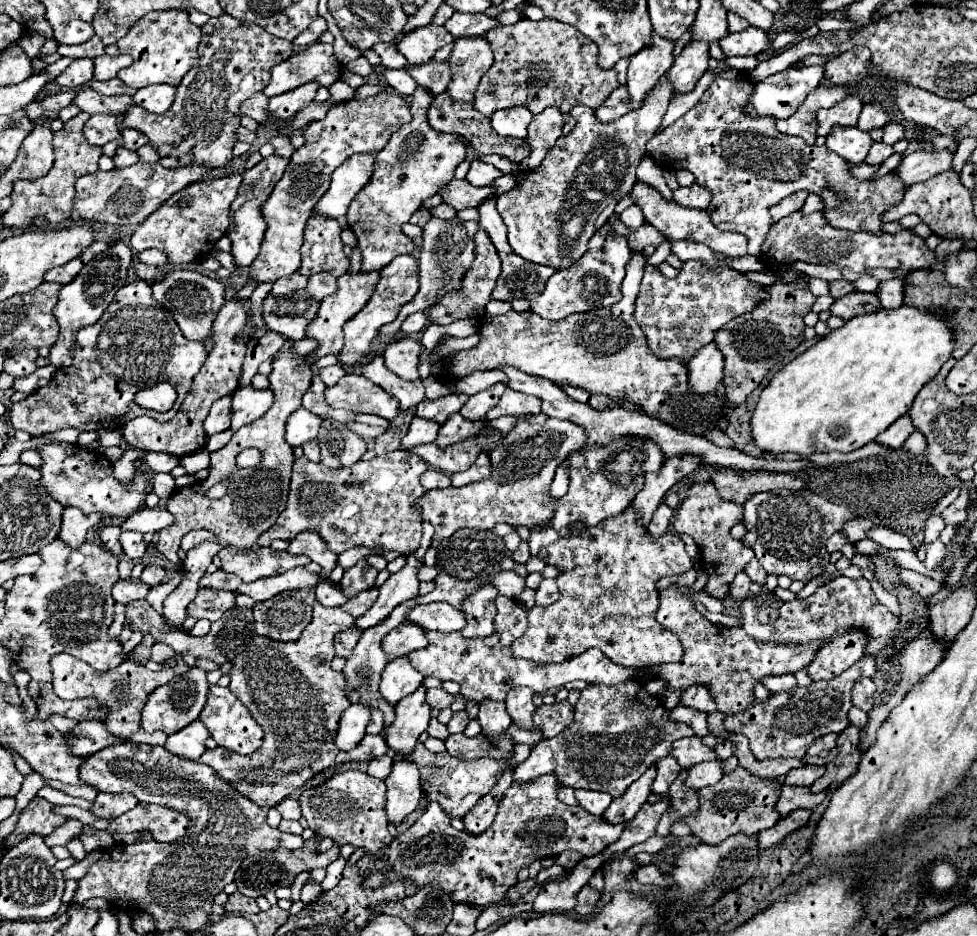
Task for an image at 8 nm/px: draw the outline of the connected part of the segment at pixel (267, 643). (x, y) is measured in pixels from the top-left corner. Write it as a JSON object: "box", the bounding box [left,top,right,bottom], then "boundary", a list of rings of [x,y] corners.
{"box":[198,602,388,808],"boundary":[[[318,602],[314,604],[312,622],[306,626],[304,634],[296,642],[272,642],[270,638],[258,638],[247,646],[244,652],[240,653],[232,661],[230,670],[230,692],[248,708],[252,718],[260,724],[264,730],[264,742],[262,748],[258,748],[254,754],[242,756],[236,752],[228,752],[226,748],[214,748],[206,750],[198,762],[210,766],[216,776],[226,780],[236,792],[240,792],[244,798],[252,800],[260,808],[276,806],[280,800],[290,796],[296,788],[304,786],[310,778],[316,774],[340,766],[344,762],[370,762],[376,758],[382,758],[388,752],[388,746],[384,742],[384,736],[364,736],[360,746],[352,752],[340,752],[336,746],[332,746],[332,738],[338,730],[338,720],[342,712],[348,708],[348,696],[344,694],[344,674],[334,672],[330,668],[330,660],[334,658],[334,636],[336,632],[348,630],[354,624],[354,618],[344,612],[342,608],[324,608]]]}

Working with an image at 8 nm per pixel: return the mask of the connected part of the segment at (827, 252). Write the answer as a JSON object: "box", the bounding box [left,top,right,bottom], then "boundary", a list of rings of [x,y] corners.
{"box":[760,212,938,272],"boundary":[[[794,212],[788,218],[772,222],[766,242],[762,244],[760,262],[768,262],[768,270],[786,270],[796,262],[808,264],[824,264],[836,270],[852,270],[864,272],[872,268],[902,268],[906,272],[930,268],[938,262],[936,254],[926,246],[924,238],[914,234],[912,230],[900,230],[898,234],[872,234],[872,232],[850,232],[830,226],[822,212],[800,214]]]}

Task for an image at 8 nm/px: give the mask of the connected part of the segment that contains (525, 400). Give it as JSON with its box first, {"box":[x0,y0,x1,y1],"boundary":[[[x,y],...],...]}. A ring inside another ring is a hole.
{"box":[486,390,540,420],"boundary":[[[506,390],[498,402],[498,406],[486,416],[488,420],[500,418],[500,416],[530,416],[530,414],[540,414],[540,398],[520,394],[514,390]]]}

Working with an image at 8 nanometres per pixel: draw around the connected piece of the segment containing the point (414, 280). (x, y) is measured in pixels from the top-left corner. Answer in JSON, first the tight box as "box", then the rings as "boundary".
{"box":[340,256,420,368],"boundary":[[[396,256],[388,268],[380,270],[380,282],[368,302],[368,306],[364,306],[364,310],[360,310],[352,320],[346,322],[344,326],[344,348],[340,352],[340,364],[350,368],[350,366],[358,366],[366,360],[366,356],[370,354],[370,342],[374,340],[374,336],[378,334],[378,328],[384,326],[384,324],[390,324],[400,308],[408,302],[414,300],[416,292],[420,288],[420,282],[418,282],[418,264],[416,264],[416,258],[414,256]]]}

